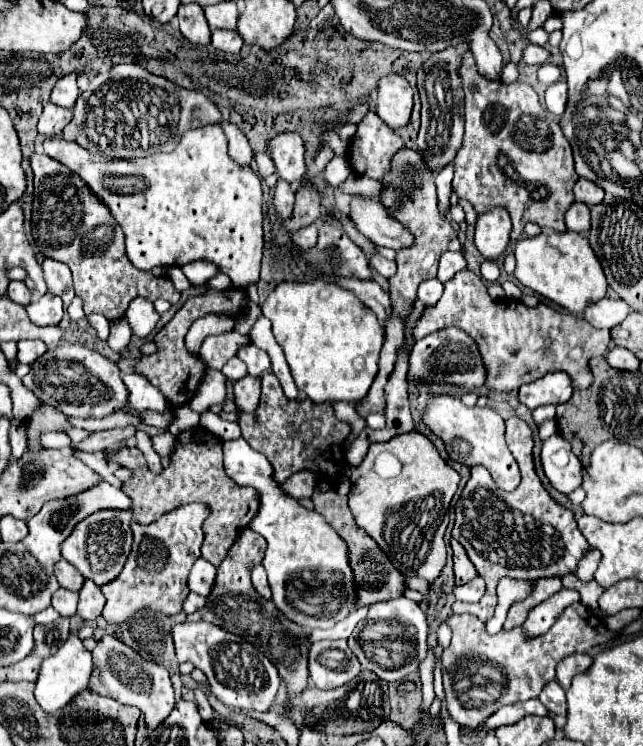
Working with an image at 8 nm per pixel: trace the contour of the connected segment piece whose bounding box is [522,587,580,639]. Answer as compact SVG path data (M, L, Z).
M562 587L558 593L554 593L546 601L538 603L536 607L532 607L528 611L526 621L522 623L522 629L524 629L526 637L532 639L532 637L544 635L546 629L550 629L558 621L558 617L564 613L566 605L572 605L576 601L580 601L580 593L574 591L574 589L564 589Z

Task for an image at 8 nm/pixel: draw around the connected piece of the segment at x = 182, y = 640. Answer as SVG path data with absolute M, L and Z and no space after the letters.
M178 623L172 627L172 639L178 661L190 661L204 671L212 693L228 707L242 711L268 711L278 689L280 675L272 661L240 635L228 633L214 623Z

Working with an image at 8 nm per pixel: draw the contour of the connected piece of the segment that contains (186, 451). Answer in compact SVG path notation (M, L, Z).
M194 427L182 435L178 435L176 449L170 457L170 465L160 473L154 475L146 467L144 455L138 447L122 447L118 453L110 455L110 461L128 467L134 471L134 477L124 483L124 491L134 501L132 517L138 523L150 523L170 509L176 509L184 503L202 501L210 507L210 517L204 521L204 543L202 543L202 557L216 567L224 561L230 547L234 545L240 527L248 527L252 517L258 513L258 495L250 487L238 487L222 467L222 443L216 435L208 429Z

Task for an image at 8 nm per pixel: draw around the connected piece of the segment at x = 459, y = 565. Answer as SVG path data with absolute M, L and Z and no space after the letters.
M452 539L450 545L452 545L452 551L454 551L454 575L456 575L456 583L462 585L462 583L474 579L478 573L476 573L474 565L470 563L464 547L456 539Z

